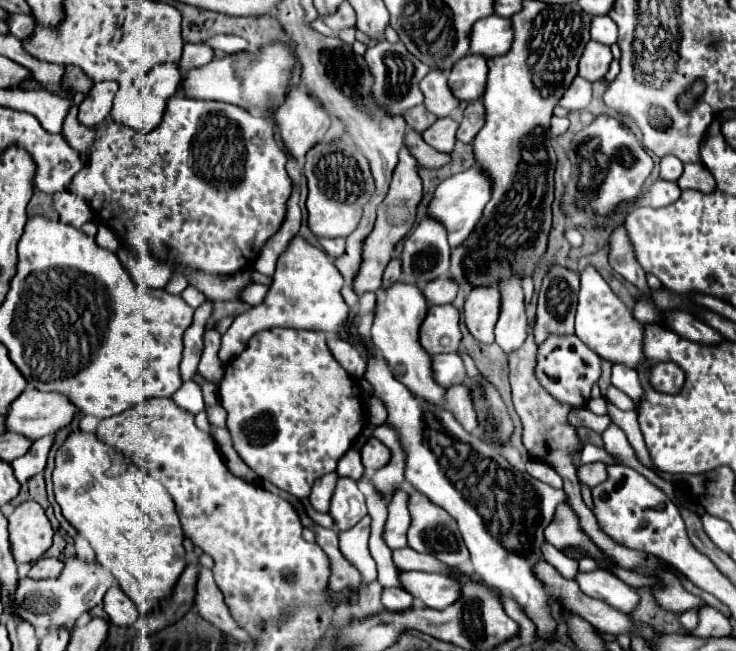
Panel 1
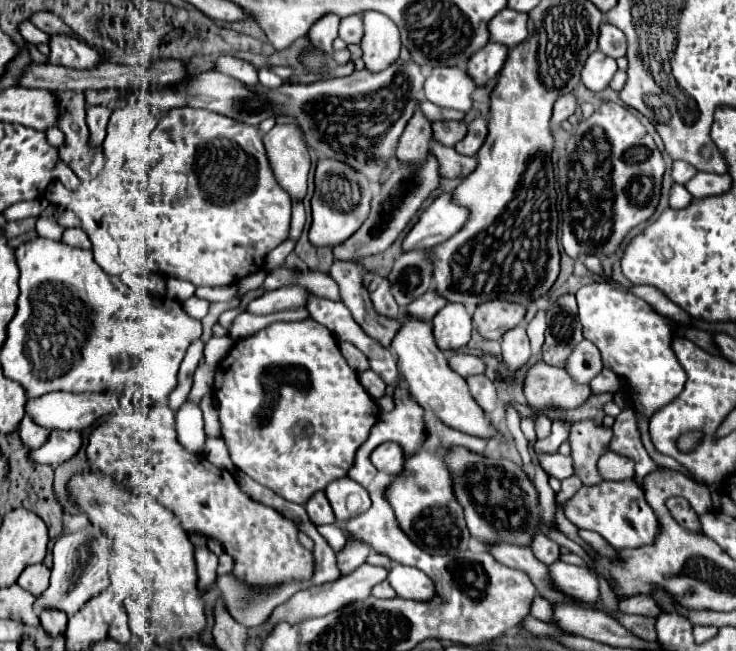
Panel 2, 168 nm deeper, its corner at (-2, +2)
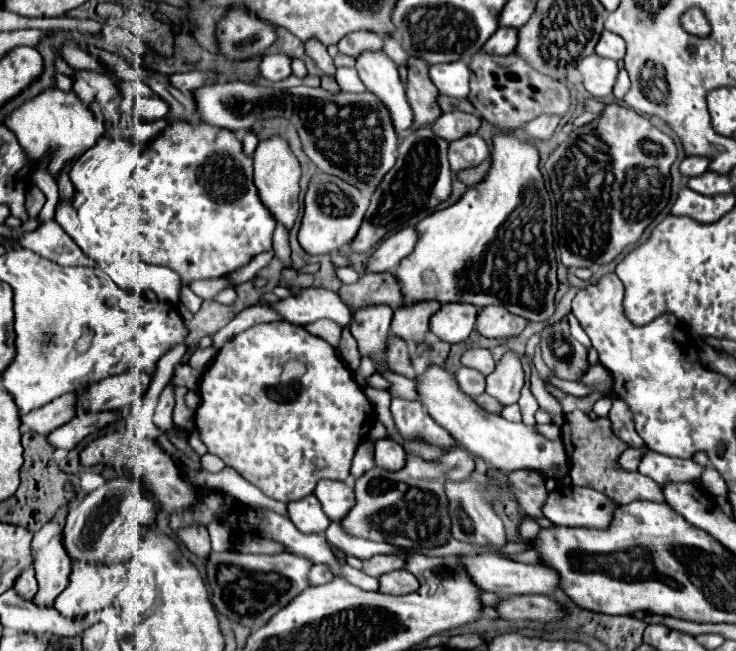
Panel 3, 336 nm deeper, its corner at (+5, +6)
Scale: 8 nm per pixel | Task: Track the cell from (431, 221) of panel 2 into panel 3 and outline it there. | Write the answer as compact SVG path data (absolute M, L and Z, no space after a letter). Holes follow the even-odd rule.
M404 227L402 231L390 235L384 239L378 249L370 255L366 263L366 273L384 273L392 271L406 255L412 253L416 245L416 229L414 227Z

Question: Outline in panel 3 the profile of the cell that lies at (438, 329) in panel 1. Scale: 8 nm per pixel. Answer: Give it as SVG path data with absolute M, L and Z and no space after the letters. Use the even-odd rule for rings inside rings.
M452 303L442 305L440 311L430 321L430 331L448 343L464 341L474 329L478 309L470 303Z

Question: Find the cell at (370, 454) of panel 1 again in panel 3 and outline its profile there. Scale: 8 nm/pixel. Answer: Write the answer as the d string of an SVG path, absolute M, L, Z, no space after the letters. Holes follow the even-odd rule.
M380 439L376 441L376 465L388 471L400 471L406 465L406 453L404 449L392 441L392 439Z

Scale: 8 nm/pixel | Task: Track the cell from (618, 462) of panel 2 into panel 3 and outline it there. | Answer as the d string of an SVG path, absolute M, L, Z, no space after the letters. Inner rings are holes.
M632 447L626 449L626 451L622 453L622 457L618 459L620 467L626 469L626 471L636 471L638 465L640 465L640 459L644 457L644 451L646 451L646 449L632 449Z

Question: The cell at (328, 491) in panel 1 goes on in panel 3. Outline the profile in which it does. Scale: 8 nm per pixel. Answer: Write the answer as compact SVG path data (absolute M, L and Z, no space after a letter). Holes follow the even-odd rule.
M316 495L288 503L288 517L302 533L324 533L324 529L330 525L330 519L322 511Z

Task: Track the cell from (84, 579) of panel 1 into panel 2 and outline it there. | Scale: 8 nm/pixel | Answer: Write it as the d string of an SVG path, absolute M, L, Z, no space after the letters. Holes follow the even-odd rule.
M87 525L79 533L61 535L53 547L53 569L51 569L51 585L35 599L35 611L39 609L63 609L69 617L75 615L91 597L97 597L109 587L107 577L107 559L109 559L109 539Z

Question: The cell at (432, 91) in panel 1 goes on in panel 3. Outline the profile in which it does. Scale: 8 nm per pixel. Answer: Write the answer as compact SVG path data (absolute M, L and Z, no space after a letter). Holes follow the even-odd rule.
M448 63L448 65L430 65L430 79L438 87L440 95L466 97L470 69L466 63Z

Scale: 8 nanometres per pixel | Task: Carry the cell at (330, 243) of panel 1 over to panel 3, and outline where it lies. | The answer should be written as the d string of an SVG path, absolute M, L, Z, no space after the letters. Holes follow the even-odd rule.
M422 125L410 131L398 145L398 161L388 171L376 193L372 195L370 209L366 213L366 219L356 235L356 241L352 241L352 251L370 251L376 247L386 235L398 231L404 227L410 219L418 217L420 213L434 211L440 203L450 199L452 193L452 171L448 165L448 145L450 141L444 141L432 133L432 125Z

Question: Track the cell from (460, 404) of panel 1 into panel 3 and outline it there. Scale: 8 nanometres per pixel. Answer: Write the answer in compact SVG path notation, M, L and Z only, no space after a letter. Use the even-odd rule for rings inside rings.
M460 367L458 373L456 373L456 383L460 385L460 389L464 393L468 393L470 397L474 395L482 395L486 385L484 385L484 375L476 369L468 369L468 367Z

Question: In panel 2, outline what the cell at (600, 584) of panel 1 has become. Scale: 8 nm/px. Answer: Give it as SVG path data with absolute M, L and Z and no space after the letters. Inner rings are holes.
M555 561L549 567L549 575L553 585L573 597L575 601L585 603L597 603L599 599L599 581L597 575L587 567L569 565L563 561Z

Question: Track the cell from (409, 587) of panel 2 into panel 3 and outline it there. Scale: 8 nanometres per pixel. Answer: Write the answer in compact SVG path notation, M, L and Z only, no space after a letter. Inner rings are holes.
M390 571L380 579L380 593L388 595L408 595L418 589L418 581L410 571Z

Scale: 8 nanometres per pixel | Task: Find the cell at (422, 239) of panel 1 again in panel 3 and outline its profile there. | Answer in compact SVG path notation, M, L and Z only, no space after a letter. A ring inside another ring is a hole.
M366 273L362 279L358 279L358 283L342 285L338 295L340 301L344 301L352 311L378 303L388 303L392 309L396 309L402 301L400 283L392 273Z

